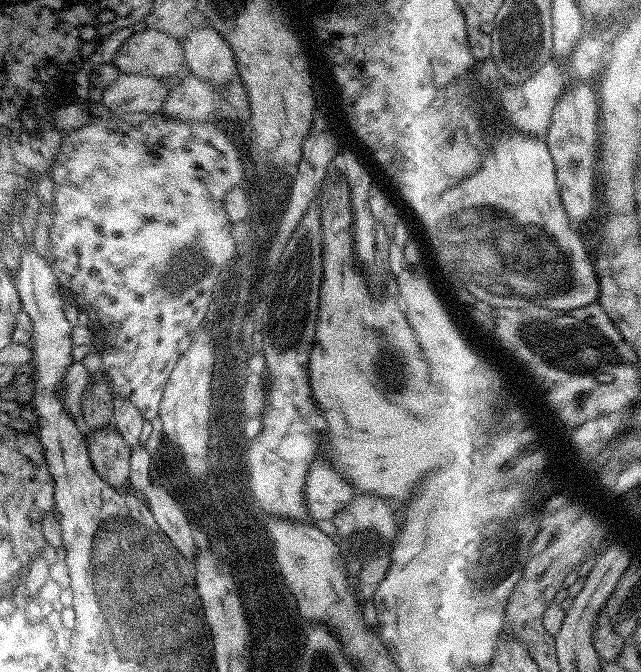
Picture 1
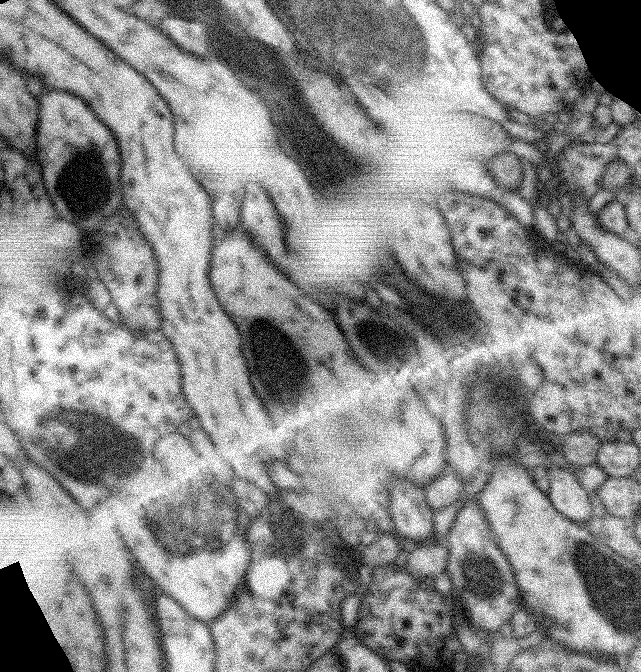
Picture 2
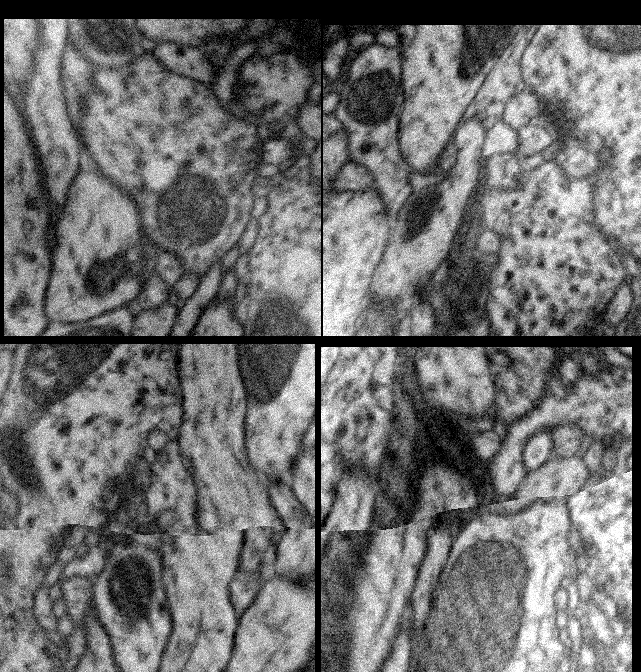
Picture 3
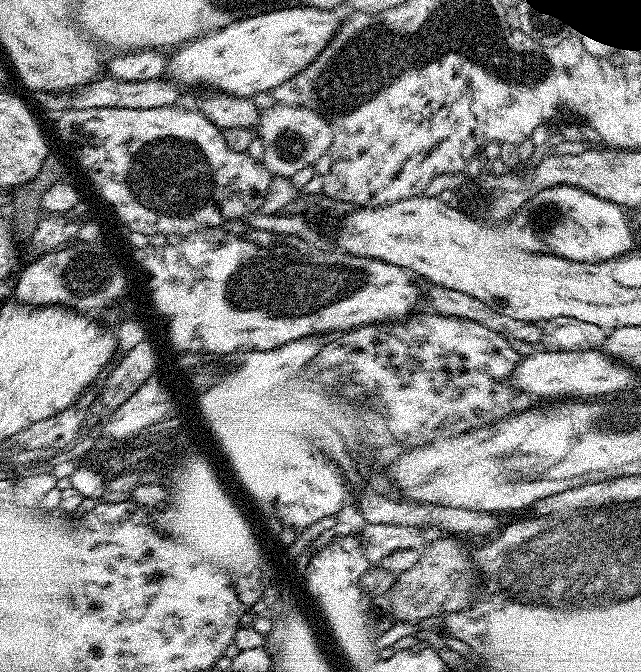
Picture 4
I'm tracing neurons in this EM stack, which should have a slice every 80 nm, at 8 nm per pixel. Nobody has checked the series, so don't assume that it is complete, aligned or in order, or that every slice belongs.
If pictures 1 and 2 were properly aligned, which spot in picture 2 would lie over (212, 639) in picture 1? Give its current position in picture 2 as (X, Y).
(274, 6)

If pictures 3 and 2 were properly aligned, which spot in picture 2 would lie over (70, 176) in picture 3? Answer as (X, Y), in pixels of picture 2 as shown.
(188, 614)

